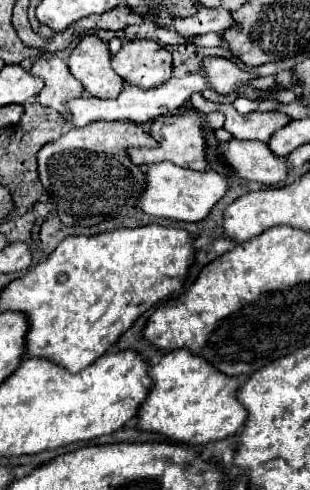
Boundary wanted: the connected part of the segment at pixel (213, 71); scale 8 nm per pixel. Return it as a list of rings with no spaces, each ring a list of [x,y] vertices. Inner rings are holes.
[[[206,57],[202,61],[202,73],[204,73],[210,89],[214,89],[216,93],[222,93],[222,95],[234,93],[248,81],[256,79],[254,73],[248,73],[248,71],[240,69],[234,61],[220,59],[220,57]]]

